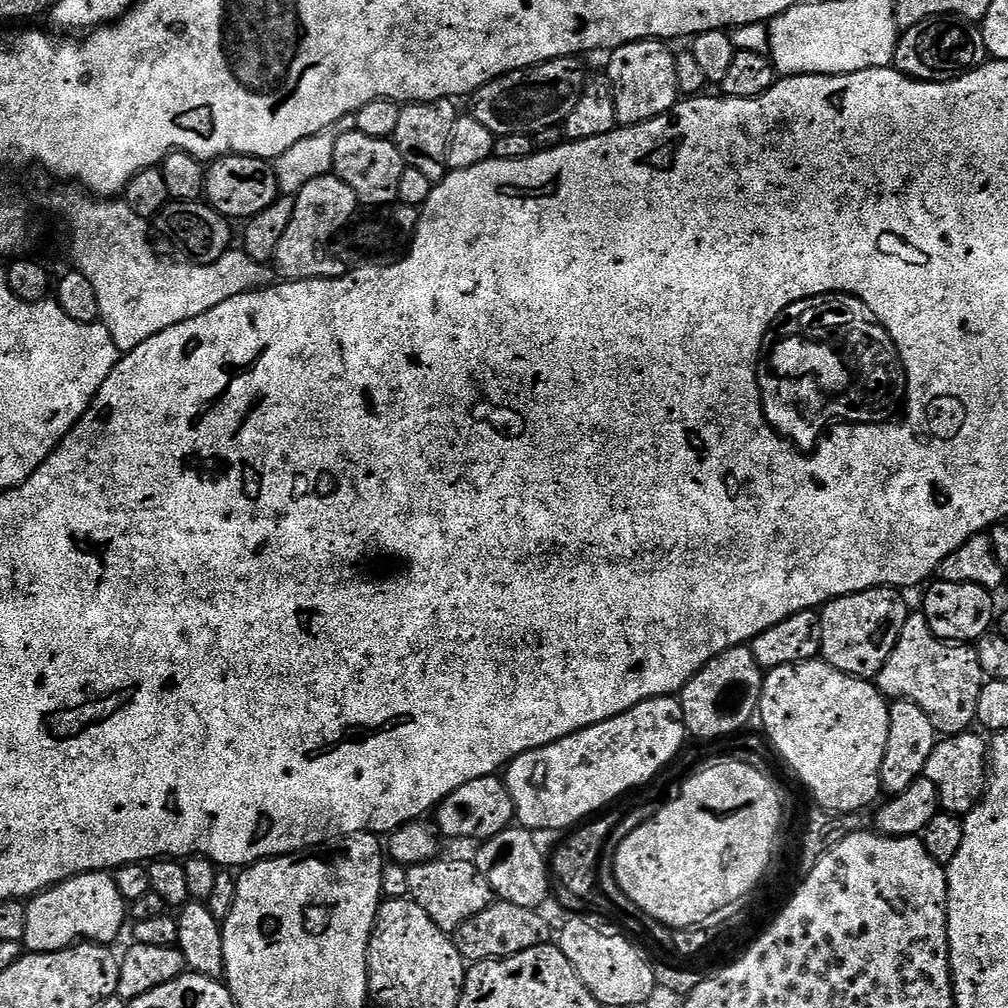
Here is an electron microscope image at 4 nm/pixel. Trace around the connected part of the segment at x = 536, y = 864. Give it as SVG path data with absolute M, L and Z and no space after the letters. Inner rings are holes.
M513 826L507 828L502 834L498 834L493 840L485 840L479 845L480 853L474 856L474 863L483 872L484 877L490 882L493 893L499 899L510 902L514 906L526 906L539 909L540 904L548 900L548 880L550 884L550 864L546 859L546 852L540 849L540 844L529 829Z

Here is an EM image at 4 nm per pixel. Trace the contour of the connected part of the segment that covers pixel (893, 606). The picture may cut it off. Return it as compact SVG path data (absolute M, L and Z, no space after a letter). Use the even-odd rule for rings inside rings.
M871 588L829 600L819 609L822 618L820 656L839 672L861 678L876 677L882 666L886 666L886 658L896 649L902 626L906 626L910 605L900 596L903 595L895 588Z

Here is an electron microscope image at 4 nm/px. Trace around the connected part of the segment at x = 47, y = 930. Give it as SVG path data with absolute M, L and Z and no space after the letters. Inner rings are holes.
M87 872L70 878L31 897L26 907L26 934L22 943L28 952L57 952L81 942L111 945L112 939L124 928L124 916L126 920L126 902L118 890L115 875L108 872Z

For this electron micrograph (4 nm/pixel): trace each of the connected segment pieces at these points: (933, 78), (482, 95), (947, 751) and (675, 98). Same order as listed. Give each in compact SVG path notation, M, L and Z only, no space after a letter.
M933 16L932 19L920 20L899 33L894 67L911 80L941 84L965 76L988 59L984 33L973 21L958 16Z
M563 56L547 60L541 64L535 64L529 68L520 68L517 72L507 72L505 76L500 76L496 80L491 80L486 86L482 86L477 92L473 92L470 97L470 114L486 130L490 130L493 136L509 136L510 134L522 134L532 136L537 132L563 125L568 119L570 110L578 106L578 98L582 98L584 84L576 84L576 75L580 72L581 61L575 56Z
M969 730L956 736L937 739L934 754L930 754L930 762L926 762L924 776L930 782L934 782L934 786L938 786L940 806L945 812L973 812L986 791L990 779L990 744L974 733L975 731Z
M639 40L611 49L606 79L612 85L616 123L620 126L644 124L668 111L681 99L676 69L676 52L663 40Z

